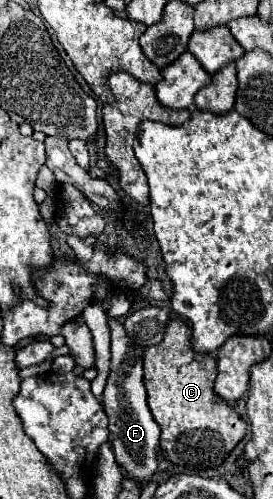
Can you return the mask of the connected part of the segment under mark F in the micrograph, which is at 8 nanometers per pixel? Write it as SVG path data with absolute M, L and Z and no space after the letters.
M107 316L107 324L111 330L111 374L107 378L105 386L105 412L109 416L109 440L113 444L113 452L117 462L125 468L127 476L139 482L149 482L151 474L157 468L155 448L159 444L159 426L151 416L151 410L147 406L147 394L143 386L143 348L133 344L123 324L117 318Z

